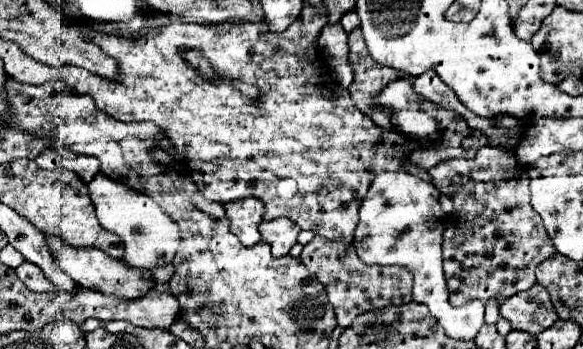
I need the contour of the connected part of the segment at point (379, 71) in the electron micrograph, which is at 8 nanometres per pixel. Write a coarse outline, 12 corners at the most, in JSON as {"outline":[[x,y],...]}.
{"outline":[[361,28],[349,34],[355,80],[349,92],[377,96],[397,80],[397,70],[369,58]]}

